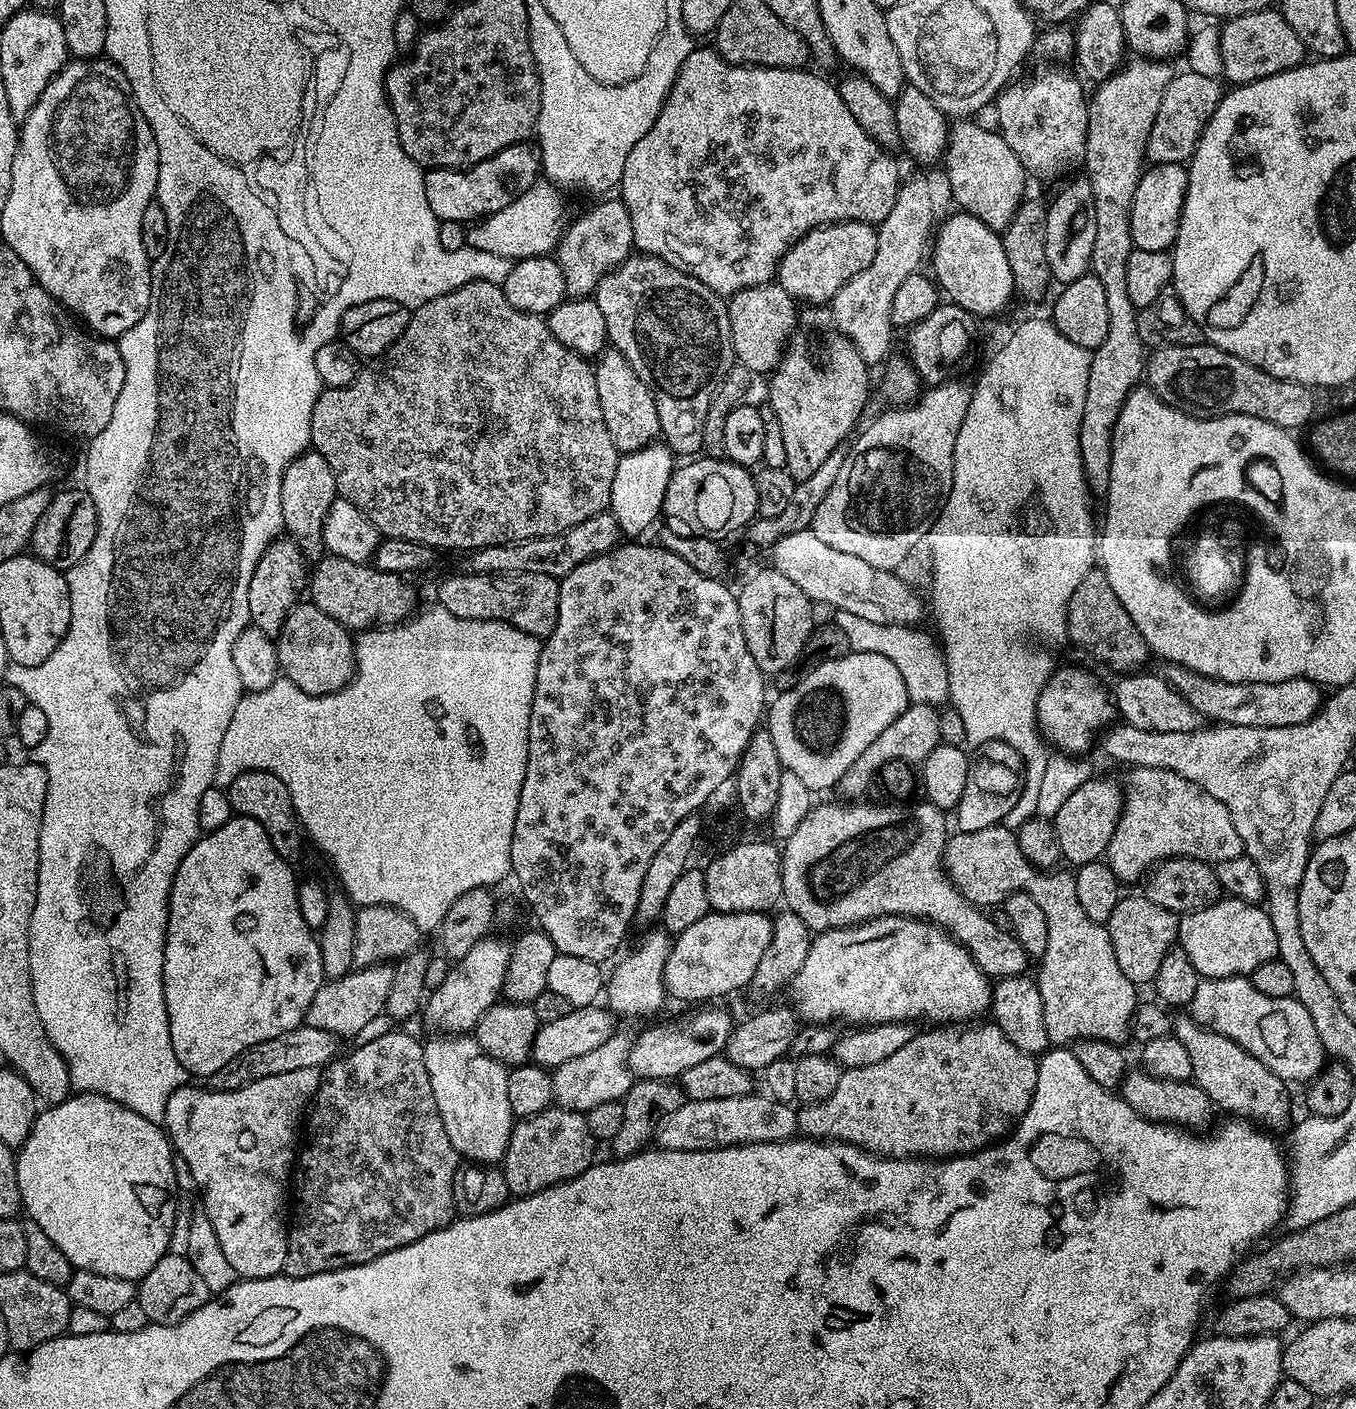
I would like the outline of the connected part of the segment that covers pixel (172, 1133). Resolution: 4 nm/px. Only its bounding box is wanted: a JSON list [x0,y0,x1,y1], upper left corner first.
[163,1068,321,1280]

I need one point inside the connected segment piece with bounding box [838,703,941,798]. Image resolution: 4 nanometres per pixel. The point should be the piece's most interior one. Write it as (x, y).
(912, 736)

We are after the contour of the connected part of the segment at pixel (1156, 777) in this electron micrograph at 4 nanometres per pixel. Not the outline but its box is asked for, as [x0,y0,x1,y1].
[1106,768,1244,882]

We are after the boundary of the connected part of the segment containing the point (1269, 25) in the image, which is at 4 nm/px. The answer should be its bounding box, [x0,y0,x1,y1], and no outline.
[1220,10,1306,86]

